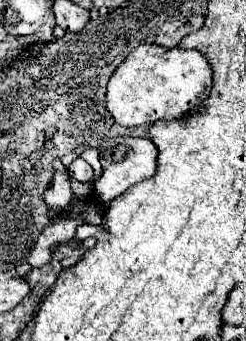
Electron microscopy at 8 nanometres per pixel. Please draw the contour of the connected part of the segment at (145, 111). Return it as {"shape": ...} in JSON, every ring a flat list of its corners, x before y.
{"shape":[[157,44,139,46,107,82,105,108,119,126,135,128,157,120,177,120,191,114,211,90,211,66,197,50,165,50]]}

